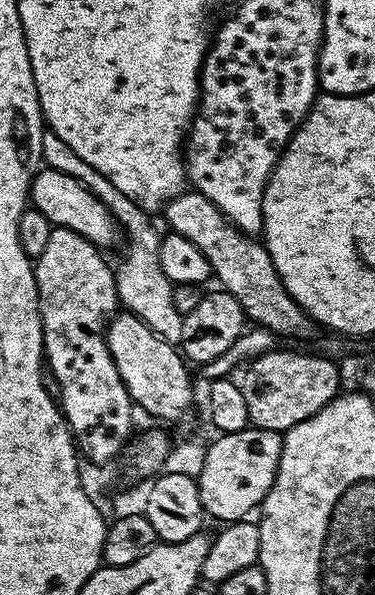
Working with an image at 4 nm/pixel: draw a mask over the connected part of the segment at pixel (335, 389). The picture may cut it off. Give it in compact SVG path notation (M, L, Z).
M274 348L254 358L242 371L241 385L245 404L249 408L249 423L256 430L286 432L301 420L309 420L325 404L339 397L340 363L318 352L302 354L299 350Z

